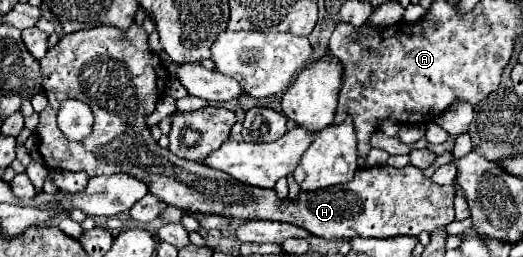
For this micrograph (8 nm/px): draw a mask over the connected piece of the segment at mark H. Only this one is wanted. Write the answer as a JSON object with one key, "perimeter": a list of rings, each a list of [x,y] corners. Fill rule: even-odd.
{"perimeter":[[[136,22],[130,26],[130,32],[118,32],[118,28],[98,26],[98,28],[88,28],[88,30],[62,36],[62,40],[54,48],[50,48],[48,54],[40,60],[42,88],[48,98],[48,108],[40,112],[36,136],[38,136],[38,152],[48,168],[70,170],[70,172],[84,170],[88,172],[88,176],[122,172],[128,176],[136,176],[138,180],[146,180],[146,184],[150,184],[150,194],[158,196],[160,200],[172,206],[184,208],[186,212],[220,214],[220,216],[238,218],[238,220],[288,222],[324,240],[350,240],[354,236],[360,236],[360,238],[388,238],[388,236],[402,236],[402,234],[418,236],[424,230],[432,232],[436,228],[442,228],[454,222],[454,202],[452,202],[454,186],[434,184],[430,178],[422,174],[420,168],[414,168],[412,164],[404,168],[390,168],[390,166],[362,168],[362,170],[356,170],[354,180],[348,184],[330,186],[326,190],[316,190],[316,192],[300,192],[300,200],[290,202],[290,200],[278,200],[274,190],[254,188],[234,180],[232,176],[226,176],[226,172],[222,170],[214,170],[214,168],[208,168],[206,164],[172,156],[168,150],[158,146],[158,142],[150,134],[150,128],[146,126],[146,116],[154,112],[156,102],[164,94],[166,82],[168,82],[168,72],[162,66],[160,56],[156,56],[156,70],[154,70],[154,54],[150,52],[146,40],[148,40],[146,30],[138,26]],[[66,98],[76,98],[86,102],[94,114],[92,134],[80,142],[68,140],[56,126],[58,108],[62,100]]]}

